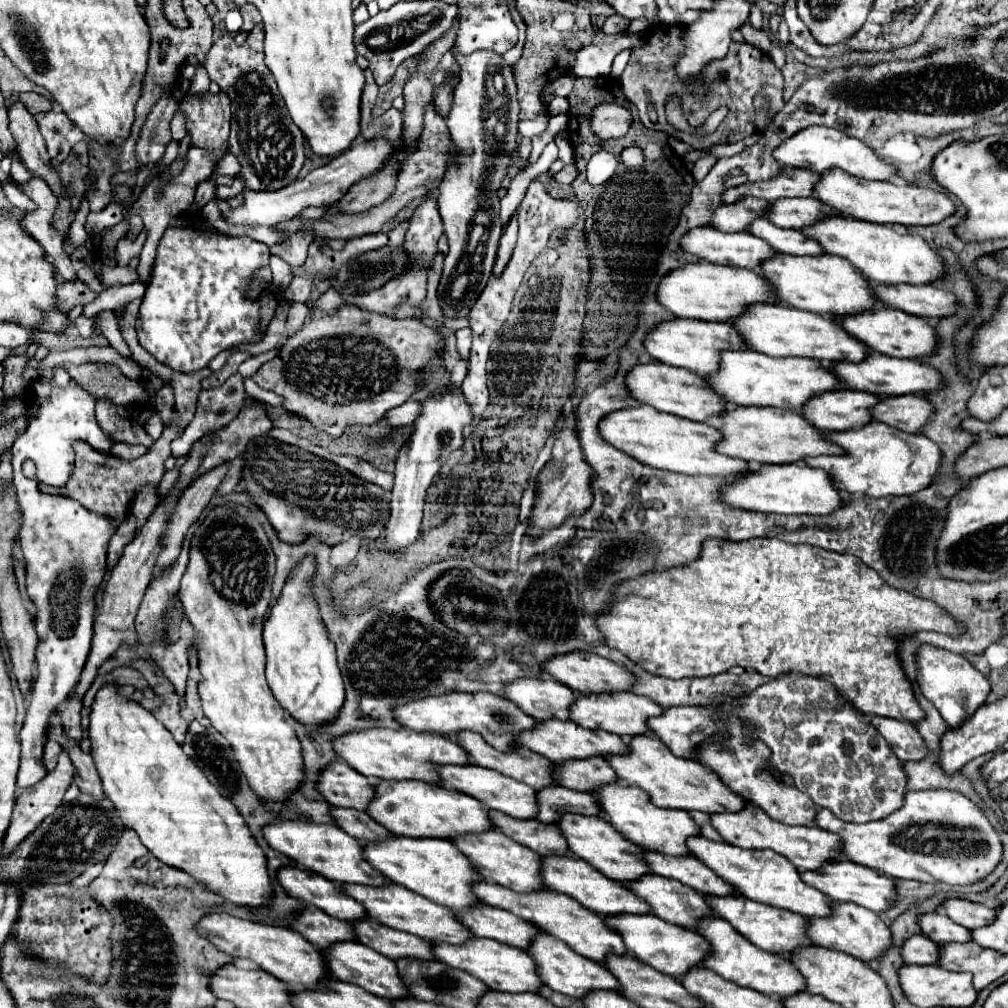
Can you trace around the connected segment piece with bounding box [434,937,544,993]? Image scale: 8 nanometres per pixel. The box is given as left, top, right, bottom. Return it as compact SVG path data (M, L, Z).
M474 937L474 941L466 941L466 945L460 945L460 947L458 945L438 945L438 943L434 943L434 953L438 953L438 961L442 961L446 965L454 965L454 969L474 973L474 977L478 977L480 981L490 985L490 989L494 989L494 991L538 993L540 987L544 987L544 981L540 979L540 975L536 971L534 959L526 951L514 949L510 945L502 945L502 943L490 941L490 939Z

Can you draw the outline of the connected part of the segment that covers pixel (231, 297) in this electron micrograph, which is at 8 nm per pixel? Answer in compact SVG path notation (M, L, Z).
M194 227L166 229L158 245L158 255L152 267L152 283L146 287L146 295L138 317L138 339L140 345L150 351L160 363L180 373L192 373L208 367L220 351L254 339L256 325L260 319L258 301L246 299L250 277L256 269L268 265L268 247L248 237L222 237L208 235Z

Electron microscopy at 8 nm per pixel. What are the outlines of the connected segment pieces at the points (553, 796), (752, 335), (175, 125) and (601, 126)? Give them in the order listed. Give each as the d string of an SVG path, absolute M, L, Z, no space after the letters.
M554 785L554 789L542 789L538 793L538 807L540 815L538 821L542 823L556 823L564 813L578 813L578 815L602 815L602 807L590 793L574 793L562 785Z
M768 303L754 305L742 317L738 317L734 327L744 335L744 341L754 351L766 353L770 357L806 357L834 365L840 361L862 363L870 355L868 345L844 331L830 315L818 315L794 307Z
M176 111L176 115L174 115L174 121L172 121L172 139L174 141L182 141L186 137L186 129L184 129L184 119L182 119L182 115L180 115L180 111Z
M600 103L590 113L592 131L600 141L608 139L620 139L628 133L632 125L632 113L630 109L618 105L618 103Z

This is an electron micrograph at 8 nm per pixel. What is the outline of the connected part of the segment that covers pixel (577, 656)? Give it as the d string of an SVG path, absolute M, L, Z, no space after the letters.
M570 653L570 657L558 657L554 661L548 661L544 665L546 673L552 675L556 681L568 685L572 691L580 691L582 695L600 695L600 693L620 693L620 691L632 691L634 687L634 673L628 669L606 661L594 653Z

